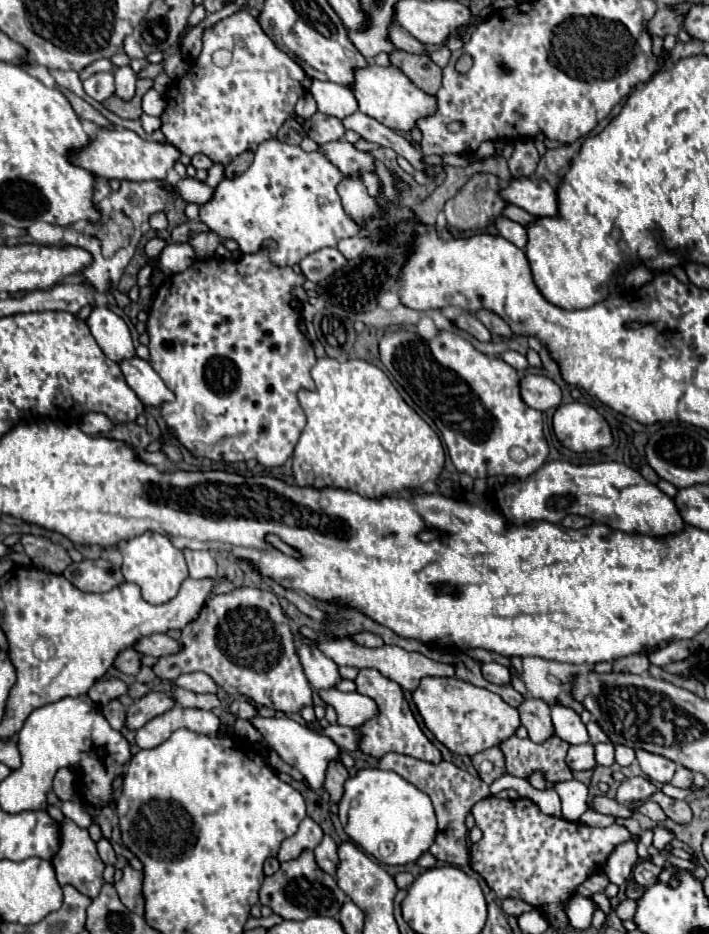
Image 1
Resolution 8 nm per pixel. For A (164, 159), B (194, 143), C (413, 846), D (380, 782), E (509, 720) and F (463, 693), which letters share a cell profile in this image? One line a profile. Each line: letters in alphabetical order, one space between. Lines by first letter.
A
B
C D
E F

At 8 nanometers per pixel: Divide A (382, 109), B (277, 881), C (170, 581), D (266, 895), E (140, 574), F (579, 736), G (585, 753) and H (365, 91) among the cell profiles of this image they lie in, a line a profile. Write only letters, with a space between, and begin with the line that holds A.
A H
B D
C E
F
G

